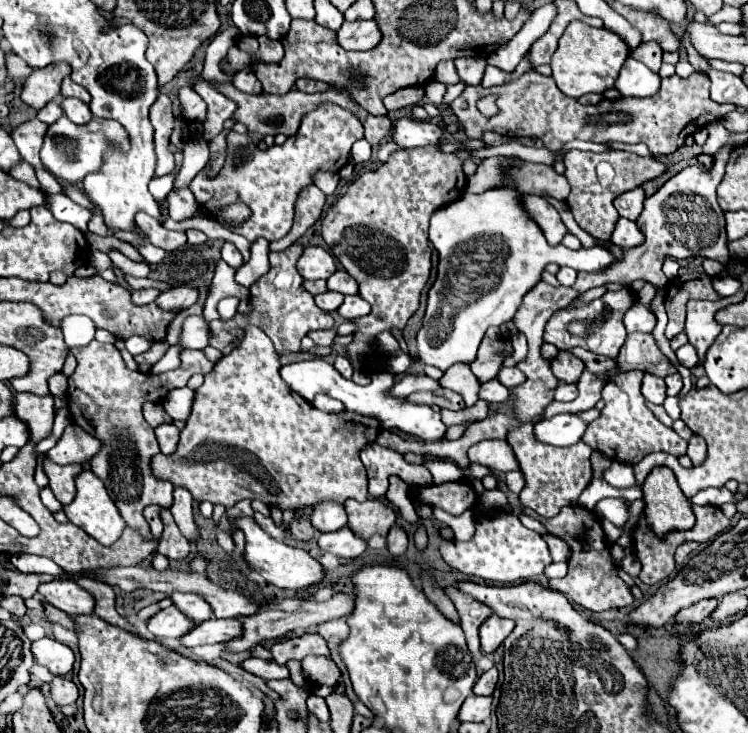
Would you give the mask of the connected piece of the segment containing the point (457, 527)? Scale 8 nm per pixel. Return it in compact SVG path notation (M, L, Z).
M433 509L433 517L445 525L449 525L455 533L455 539L457 541L469 541L469 537L473 537L473 527L475 527L475 519L473 519L473 513L471 511L465 511L457 517L449 515L449 513L443 513L443 509Z

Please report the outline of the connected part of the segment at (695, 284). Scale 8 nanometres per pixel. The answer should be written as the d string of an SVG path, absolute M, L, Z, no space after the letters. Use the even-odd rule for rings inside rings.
M685 273L667 283L665 307L667 307L669 323L665 329L665 337L669 341L685 329L685 305L689 299L709 299L709 301L719 299L719 295L711 287L709 275L705 275L703 279L699 273Z

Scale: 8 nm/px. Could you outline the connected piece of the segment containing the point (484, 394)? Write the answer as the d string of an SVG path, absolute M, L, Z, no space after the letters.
M491 379L491 381L483 383L481 389L479 389L479 399L487 401L487 403L501 403L507 397L509 397L509 389L503 387L497 379Z

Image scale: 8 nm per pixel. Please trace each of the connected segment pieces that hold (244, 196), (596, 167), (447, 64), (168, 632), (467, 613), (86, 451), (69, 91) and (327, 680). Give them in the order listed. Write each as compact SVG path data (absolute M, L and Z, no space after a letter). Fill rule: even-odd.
M321 103L315 111L303 117L301 127L293 137L289 137L283 145L273 145L267 151L261 151L255 145L255 141L249 141L249 135L231 131L227 135L229 155L227 155L225 167L215 179L207 179L205 171L201 171L191 181L191 191L199 201L199 207L207 213L213 213L215 209L221 209L221 205L227 205L233 201L245 201L251 207L253 215L249 217L249 221L245 221L245 225L229 227L229 229L233 233L247 237L249 241L255 241L257 237L275 241L289 233L293 225L293 209L295 209L297 195L303 187L313 183L311 175L317 169L327 169L337 173L349 161L351 145L357 139L363 139L361 121L357 119L355 113L335 103ZM237 149L247 149L251 155L251 159L245 161L241 167L231 165L231 153Z
M571 151L563 159L567 171L565 177L571 185L571 195L567 197L567 205L577 221L577 225L593 235L599 241L609 241L611 233L615 229L615 223L619 219L617 209L613 207L613 199L629 189L641 187L645 181L657 179L667 171L667 165L661 159L655 157L639 157L629 151L603 151L603 153L591 153L591 151Z
M443 61L441 65L437 65L435 79L437 79L437 81L441 81L441 83L445 83L445 85L459 83L459 75L457 75L457 71L455 71L453 61Z
M175 605L159 611L155 617L149 619L149 631L155 637L183 637L191 629L195 629L197 623L193 623L185 613L181 613Z
M449 587L445 589L447 595L451 597L451 601L455 603L457 607L457 613L459 613L459 621L461 621L461 627L467 635L467 645L471 649L471 655L473 662L477 665L481 653L480 653L480 638L479 638L479 627L481 623L493 615L493 609L487 607L485 603L461 593L459 589L455 587Z
M67 425L59 443L47 453L47 459L67 465L67 463L87 463L99 453L101 441L77 425Z
M65 77L65 79L63 79L61 95L63 95L63 97L77 97L77 99L81 99L83 103L89 103L89 101L91 101L91 95L87 93L87 89L81 87L81 85L77 85L77 83L73 83L71 77Z
M315 655L305 657L301 661L301 667L303 667L305 679L319 685L335 685L341 677L339 667L329 657L315 657Z

